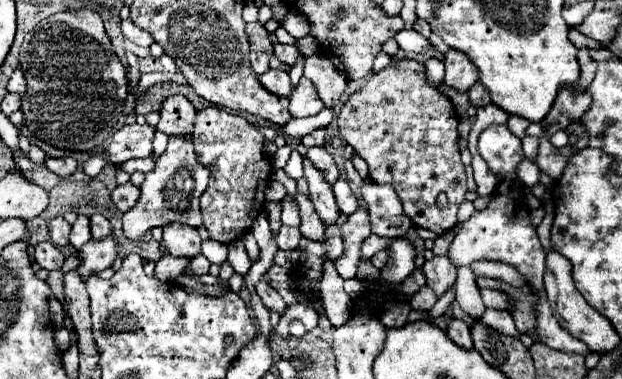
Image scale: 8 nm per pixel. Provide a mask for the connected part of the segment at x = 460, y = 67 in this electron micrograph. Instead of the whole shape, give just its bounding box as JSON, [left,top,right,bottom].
[444,48,478,92]

